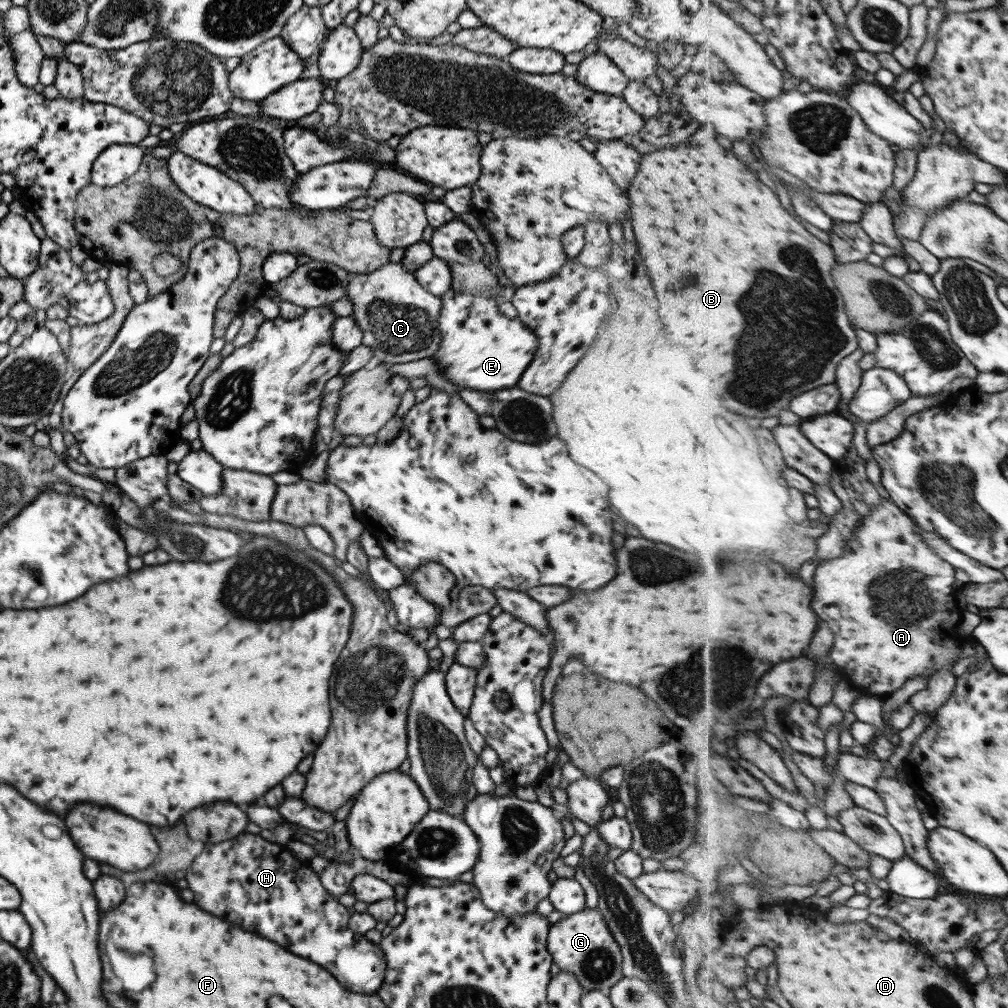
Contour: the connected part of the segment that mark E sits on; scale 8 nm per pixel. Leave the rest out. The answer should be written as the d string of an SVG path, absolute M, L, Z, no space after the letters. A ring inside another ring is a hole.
M453 289L447 290L441 297L441 309L439 309L439 317L437 317L437 331L441 336L441 341L439 341L439 347L437 351L430 356L432 360L435 360L435 364L439 364L438 370L443 372L443 377L452 384L457 384L461 388L467 388L476 392L480 391L496 391L501 388L511 388L517 386L517 381L519 381L519 375L523 373L523 370L527 368L533 355L537 350L537 337L535 337L519 320L515 318L507 318L497 309L497 304L500 301L494 300L494 298L489 298L486 294L470 294L469 292L455 292Z

